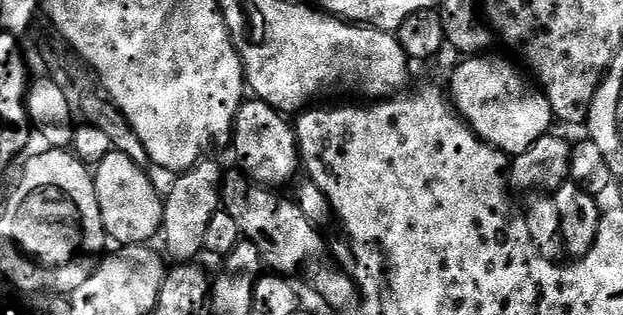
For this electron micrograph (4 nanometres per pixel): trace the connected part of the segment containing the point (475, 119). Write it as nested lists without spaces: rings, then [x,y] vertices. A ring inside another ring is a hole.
[[[495,57],[464,58],[463,64],[451,75],[449,98],[459,118],[484,143],[502,151],[504,156],[514,157],[525,153],[552,130],[551,106],[542,90],[528,82],[514,62],[511,64],[503,59],[491,58]]]

